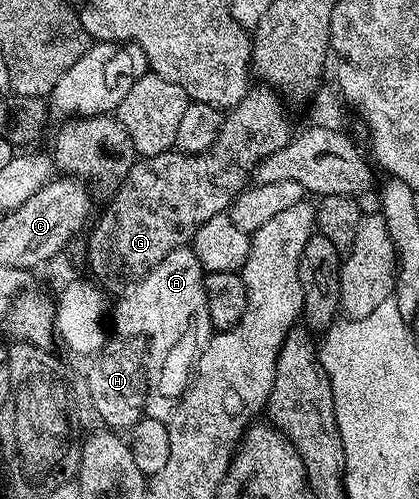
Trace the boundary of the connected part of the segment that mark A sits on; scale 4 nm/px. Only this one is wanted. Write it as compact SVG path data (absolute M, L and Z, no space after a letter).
M189 246L178 247L175 251L168 253L166 257L159 264L155 265L151 271L143 276L138 282L125 292L126 296L119 301L118 304L113 304L112 307L112 327L114 327L119 336L122 337L141 337L144 340L144 358L146 360L146 377L148 380L148 395L152 400L153 414L158 417L165 416L171 410L173 404L177 403L182 398L182 394L186 392L186 388L192 378L194 364L198 358L198 352L202 350L205 343L210 340L212 328L210 325L210 318L208 317L208 297L204 297L204 268L202 263L196 257L196 253Z

